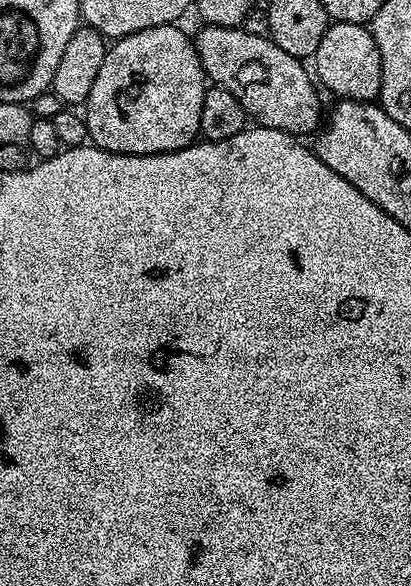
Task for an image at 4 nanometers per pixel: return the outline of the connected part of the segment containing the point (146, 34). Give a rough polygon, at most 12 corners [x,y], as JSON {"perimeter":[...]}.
{"perimeter":[[176,24],[116,38],[83,106],[108,153],[198,140],[207,88]]}

